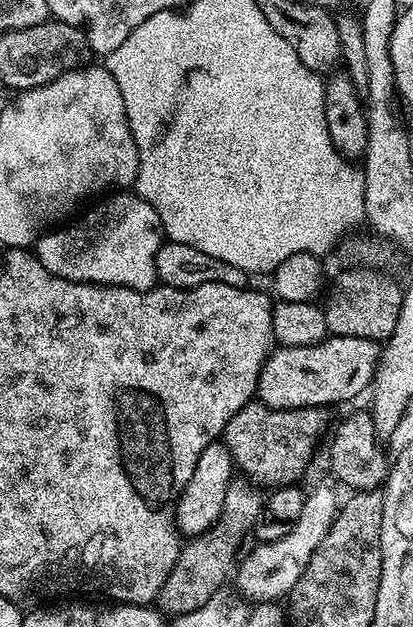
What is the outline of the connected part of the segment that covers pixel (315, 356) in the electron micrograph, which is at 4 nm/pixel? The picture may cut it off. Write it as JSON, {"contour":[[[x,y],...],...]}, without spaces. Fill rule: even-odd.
{"contour":[[[327,336],[325,341],[308,347],[275,348],[262,364],[258,375],[257,400],[273,409],[307,409],[308,407],[331,407],[341,401],[350,401],[371,388],[374,372],[378,370],[380,345],[377,341],[356,339],[355,337]]]}

